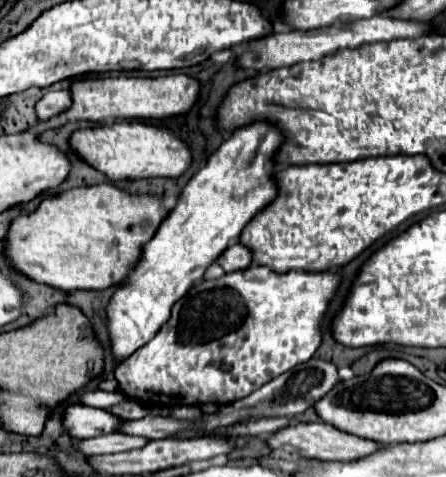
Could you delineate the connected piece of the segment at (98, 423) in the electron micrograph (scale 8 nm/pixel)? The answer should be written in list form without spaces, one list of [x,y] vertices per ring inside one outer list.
[[[71,404],[63,412],[63,430],[71,438],[95,438],[107,432],[113,432],[113,424],[117,424],[117,416],[83,404]]]

